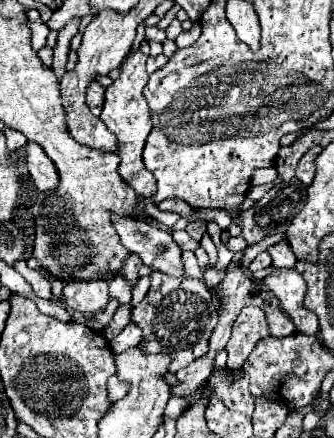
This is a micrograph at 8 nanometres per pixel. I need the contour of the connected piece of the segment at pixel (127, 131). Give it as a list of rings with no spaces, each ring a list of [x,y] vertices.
[[[141,50],[127,54],[127,58],[123,60],[123,64],[119,68],[121,70],[119,78],[113,80],[113,84],[105,88],[105,104],[103,104],[101,120],[119,140],[119,156],[121,156],[119,174],[121,174],[121,178],[139,196],[153,196],[153,192],[157,188],[155,178],[147,172],[147,168],[143,166],[143,160],[141,160],[145,138],[149,136],[149,132],[153,128],[153,124],[149,122],[149,106],[143,96],[143,88],[147,86],[147,80],[149,80],[149,76],[145,72],[145,60],[147,60],[147,54],[143,54]]]

